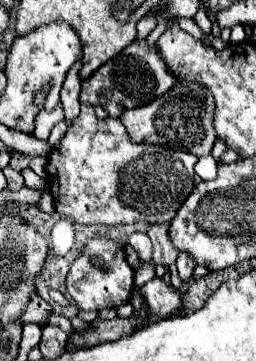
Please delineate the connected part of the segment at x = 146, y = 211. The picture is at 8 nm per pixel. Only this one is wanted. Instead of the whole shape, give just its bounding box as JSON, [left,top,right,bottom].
[47,104,197,226]

